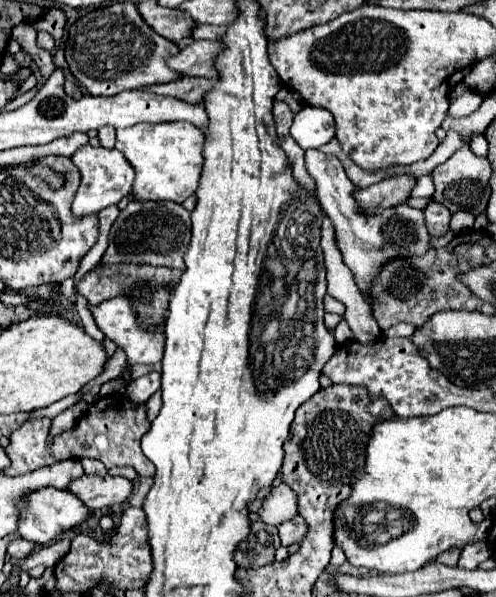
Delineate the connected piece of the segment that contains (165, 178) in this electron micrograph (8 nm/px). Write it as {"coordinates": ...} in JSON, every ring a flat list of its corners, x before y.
{"coordinates":[[186,121,170,123,138,123,134,127,116,131,116,149,126,157,134,169,132,199,134,201,174,201,182,203,188,199,200,179,202,171,202,131]]}

